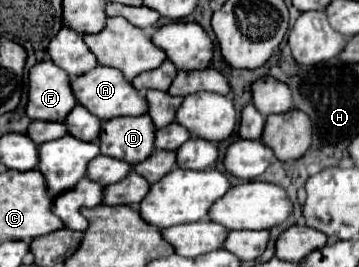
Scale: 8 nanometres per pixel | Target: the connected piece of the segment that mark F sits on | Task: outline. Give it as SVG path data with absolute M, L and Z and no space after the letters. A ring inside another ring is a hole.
M44 60L40 64L36 64L30 70L30 90L28 90L28 106L26 106L26 114L30 120L50 120L50 122L62 122L66 118L66 114L70 114L70 110L78 104L74 90L70 88L70 78L66 72L62 72L62 68L58 68L52 60Z

